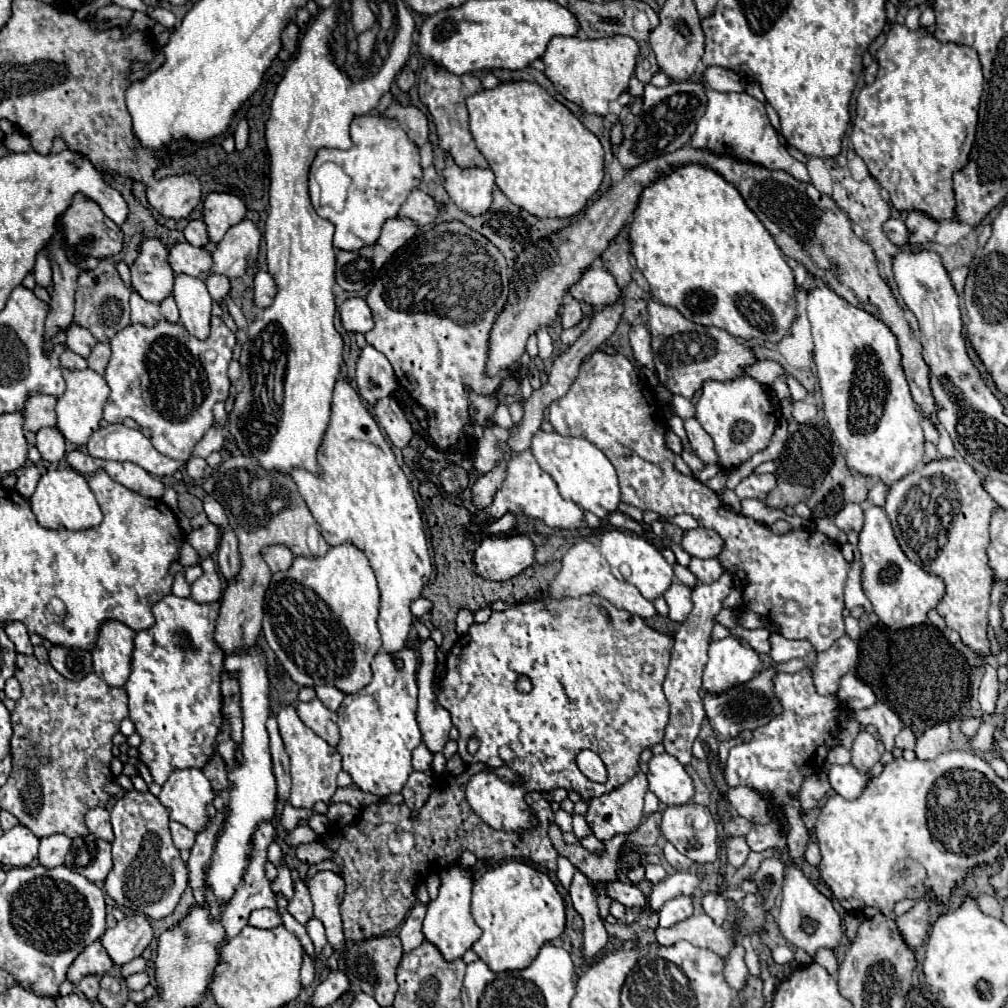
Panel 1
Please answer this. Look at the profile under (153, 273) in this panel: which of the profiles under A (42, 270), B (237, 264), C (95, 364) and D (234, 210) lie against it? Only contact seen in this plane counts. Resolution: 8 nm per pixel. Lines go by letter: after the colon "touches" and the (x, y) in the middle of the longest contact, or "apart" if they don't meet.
A: apart
B: apart
C: apart
D: apart

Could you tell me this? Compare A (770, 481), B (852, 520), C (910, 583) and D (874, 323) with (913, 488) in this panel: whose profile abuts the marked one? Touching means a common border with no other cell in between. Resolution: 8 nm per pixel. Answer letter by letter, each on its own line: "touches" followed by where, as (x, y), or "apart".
A: apart
B: apart
C: touches (913, 561)
D: touches (907, 473)

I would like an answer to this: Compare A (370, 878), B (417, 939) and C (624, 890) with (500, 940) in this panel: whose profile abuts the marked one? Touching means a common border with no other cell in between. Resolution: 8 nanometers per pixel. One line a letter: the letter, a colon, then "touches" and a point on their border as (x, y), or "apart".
A: touches (520, 861)
B: apart
C: apart

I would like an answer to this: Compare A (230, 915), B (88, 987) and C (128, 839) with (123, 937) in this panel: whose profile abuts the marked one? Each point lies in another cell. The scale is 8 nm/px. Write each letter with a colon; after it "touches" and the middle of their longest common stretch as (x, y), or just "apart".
A: apart
B: apart
C: touches (140, 913)

